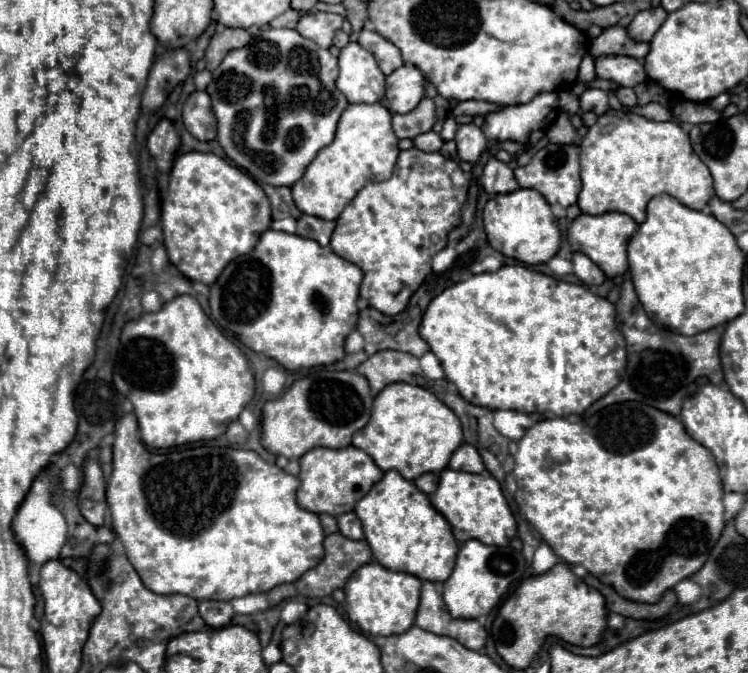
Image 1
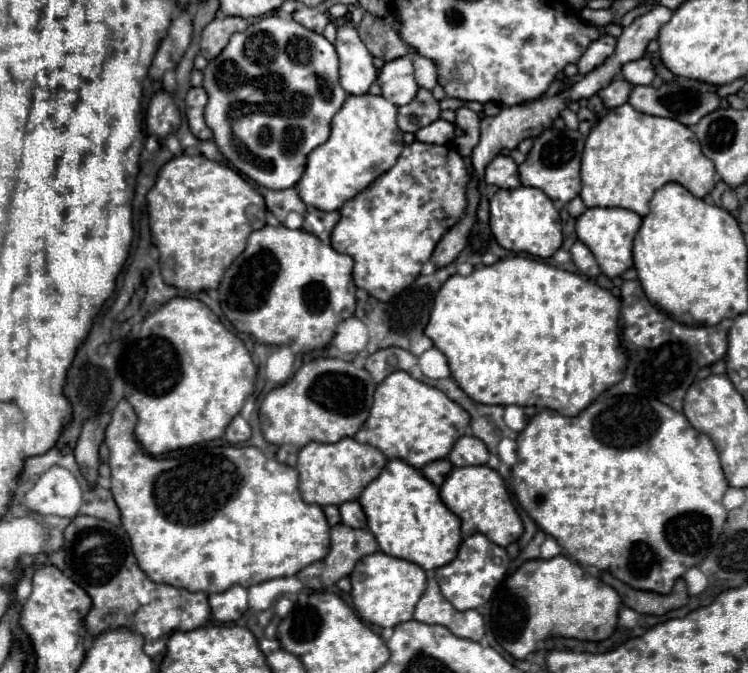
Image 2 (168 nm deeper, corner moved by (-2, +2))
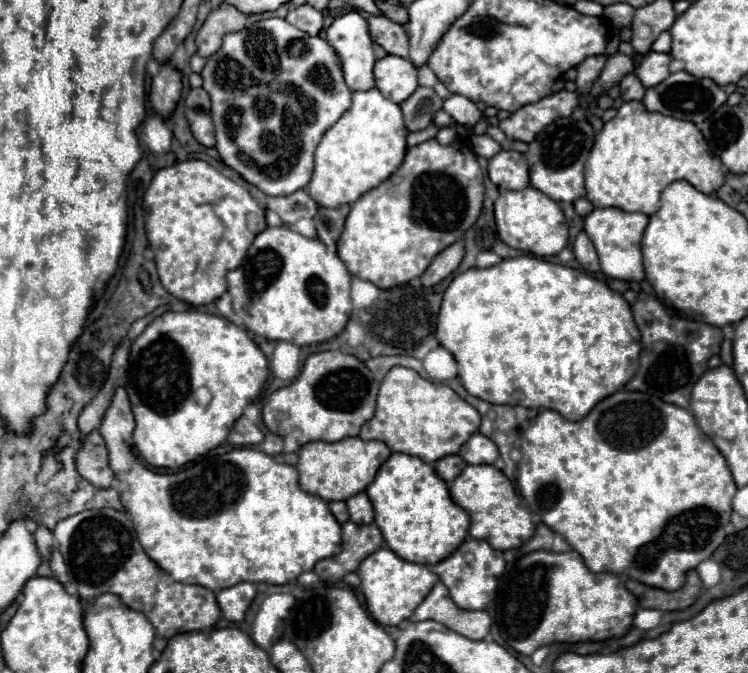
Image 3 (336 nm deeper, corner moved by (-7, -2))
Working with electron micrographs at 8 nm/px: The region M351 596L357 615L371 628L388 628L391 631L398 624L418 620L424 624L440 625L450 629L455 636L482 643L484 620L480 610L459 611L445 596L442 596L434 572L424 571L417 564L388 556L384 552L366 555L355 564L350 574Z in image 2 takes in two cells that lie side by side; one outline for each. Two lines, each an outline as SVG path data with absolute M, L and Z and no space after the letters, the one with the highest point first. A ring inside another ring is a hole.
M384 552L366 555L355 564L350 574L351 596L357 615L371 628L388 628L391 631L398 624L413 619L416 604L426 591L428 572L417 564L388 556Z
M428 572L426 591L416 609L413 620L424 624L440 625L450 629L455 636L482 643L484 640L484 620L480 610L459 611L445 596L442 596L434 572Z

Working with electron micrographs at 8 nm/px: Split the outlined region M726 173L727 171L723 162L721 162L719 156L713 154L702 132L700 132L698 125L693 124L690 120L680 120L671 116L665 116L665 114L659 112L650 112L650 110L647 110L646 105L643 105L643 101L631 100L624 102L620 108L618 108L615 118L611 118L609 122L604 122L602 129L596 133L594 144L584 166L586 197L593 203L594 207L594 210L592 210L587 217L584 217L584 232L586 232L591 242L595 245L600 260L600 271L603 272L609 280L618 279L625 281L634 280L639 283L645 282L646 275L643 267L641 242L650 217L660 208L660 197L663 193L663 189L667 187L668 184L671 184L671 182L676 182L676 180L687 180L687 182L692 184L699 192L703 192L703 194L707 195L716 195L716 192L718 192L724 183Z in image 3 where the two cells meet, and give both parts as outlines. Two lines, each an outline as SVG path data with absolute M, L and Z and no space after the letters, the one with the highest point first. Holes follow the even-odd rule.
M643 101L624 102L615 118L604 122L584 166L586 197L596 208L622 208L650 217L660 208L663 189L676 180L687 180L696 190L716 195L726 178L726 168L707 145L700 127L647 110Z
M596 208L584 217L584 232L593 244L600 260L600 271L609 280L645 282L641 242L650 216L643 212L625 212L622 208Z

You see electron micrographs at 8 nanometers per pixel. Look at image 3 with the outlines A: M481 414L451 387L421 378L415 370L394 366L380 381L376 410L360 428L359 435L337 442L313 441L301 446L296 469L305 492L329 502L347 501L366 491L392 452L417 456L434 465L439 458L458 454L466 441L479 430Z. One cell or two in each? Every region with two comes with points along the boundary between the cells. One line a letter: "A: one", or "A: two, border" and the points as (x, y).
A: two, border (357, 435), (362, 439), (380, 439), (392, 451)

